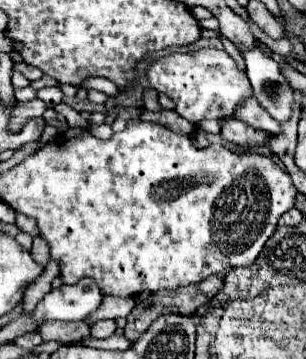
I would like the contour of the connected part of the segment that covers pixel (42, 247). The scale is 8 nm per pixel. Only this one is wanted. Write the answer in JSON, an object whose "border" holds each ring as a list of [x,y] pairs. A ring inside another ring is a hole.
{"border":[[[36,235],[34,237],[34,245],[32,245],[32,253],[36,255],[36,259],[46,265],[50,261],[50,245],[48,241],[42,237],[42,235]]]}

